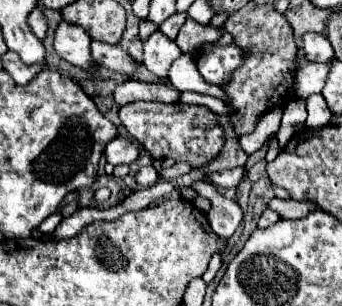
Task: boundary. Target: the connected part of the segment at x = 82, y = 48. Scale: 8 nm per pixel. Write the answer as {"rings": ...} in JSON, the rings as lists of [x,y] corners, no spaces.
{"rings":[[[65,21],[57,25],[55,35],[53,35],[53,49],[57,51],[57,55],[73,65],[83,67],[85,71],[91,71],[95,67],[91,59],[89,43],[91,39],[81,27],[65,23]]]}

